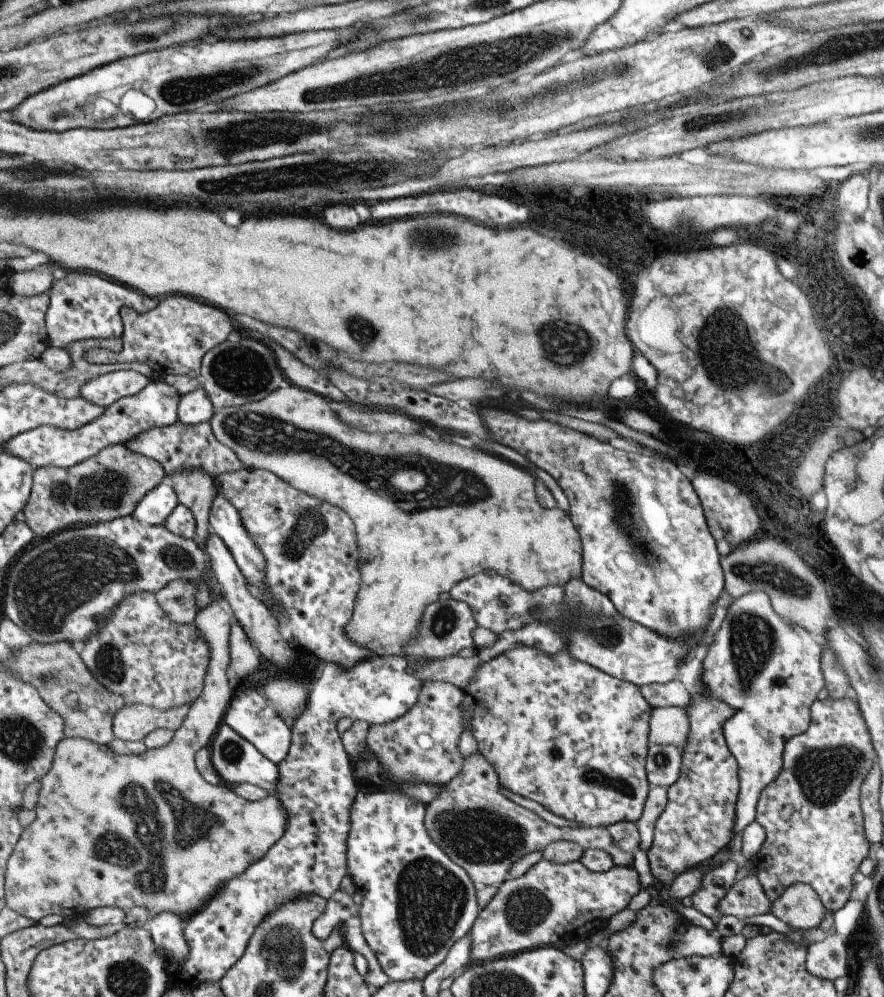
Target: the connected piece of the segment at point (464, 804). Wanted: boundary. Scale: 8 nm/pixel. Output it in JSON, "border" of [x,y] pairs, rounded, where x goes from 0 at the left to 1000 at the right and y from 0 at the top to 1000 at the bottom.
{"border":[[[540,753],[526,759],[523,764],[523,771],[508,785],[505,785],[498,795],[481,807],[479,826],[485,841],[510,862],[517,869],[520,869],[533,882],[535,887],[544,885],[546,889],[567,887],[574,881],[577,867],[589,861],[593,857],[612,853],[619,846],[628,844],[644,844],[654,847],[658,853],[678,852],[686,855],[699,870],[713,870],[716,858],[705,855],[691,841],[684,828],[682,829],[631,829],[620,826],[607,815],[592,810],[578,804],[563,791],[563,778],[558,772],[554,764]]]}

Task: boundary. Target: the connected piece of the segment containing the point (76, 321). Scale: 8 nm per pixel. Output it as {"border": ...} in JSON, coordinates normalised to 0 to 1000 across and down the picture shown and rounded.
{"border":[[[84,272],[57,289],[57,310],[52,315],[57,347],[76,350],[84,341],[126,339],[140,336],[140,311],[152,309],[164,314],[180,307],[183,299],[170,298],[146,286],[129,282],[112,274]]]}

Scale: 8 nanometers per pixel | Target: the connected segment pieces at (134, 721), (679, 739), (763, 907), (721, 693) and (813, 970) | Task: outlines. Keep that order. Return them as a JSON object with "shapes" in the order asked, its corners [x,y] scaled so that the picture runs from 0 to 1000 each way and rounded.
{"shapes":[[[[217,706],[199,708],[191,712],[163,707],[141,707],[129,722],[131,740],[143,743],[161,743],[166,736],[178,731],[202,732],[210,723]]],[[[751,708],[751,709],[741,709],[736,711],[735,719],[733,722],[733,746],[734,747],[761,747],[766,751],[770,751],[770,758],[771,758],[771,752],[774,750],[774,747],[776,746],[777,737],[778,737],[778,720],[773,709]]],[[[852,877],[843,878],[828,886],[812,907],[816,917],[835,922],[865,917],[871,915],[871,911],[872,905]]],[[[847,593],[829,601],[813,631],[800,647],[800,654],[793,662],[792,674],[799,696],[819,704],[829,712],[829,718],[817,726],[817,737],[824,753],[833,762],[835,778],[827,838],[839,834],[847,824],[852,824],[861,791],[883,772],[888,744],[896,738],[906,736],[915,728],[917,705],[924,700],[924,694],[932,689],[926,647],[926,643],[908,629],[885,621],[873,611],[870,599],[863,593]]],[[[936,937],[931,943],[912,949],[911,971],[920,979],[939,983],[954,981],[958,975],[956,945],[946,937]]]]}

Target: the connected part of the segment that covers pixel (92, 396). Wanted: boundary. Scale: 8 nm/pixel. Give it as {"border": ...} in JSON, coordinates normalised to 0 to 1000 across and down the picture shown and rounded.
{"border":[[[153,370],[128,372],[109,379],[107,383],[93,390],[93,397],[121,409],[138,399],[156,396],[171,382]]]}

